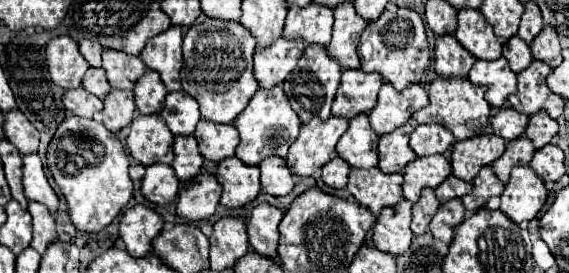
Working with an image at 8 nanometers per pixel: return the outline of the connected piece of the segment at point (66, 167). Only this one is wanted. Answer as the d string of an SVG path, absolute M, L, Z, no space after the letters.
M75 115L65 117L49 143L47 167L67 201L71 223L79 231L99 233L131 199L133 181L129 177L129 161L125 149L115 133L107 131L103 123L93 119L75 119Z

